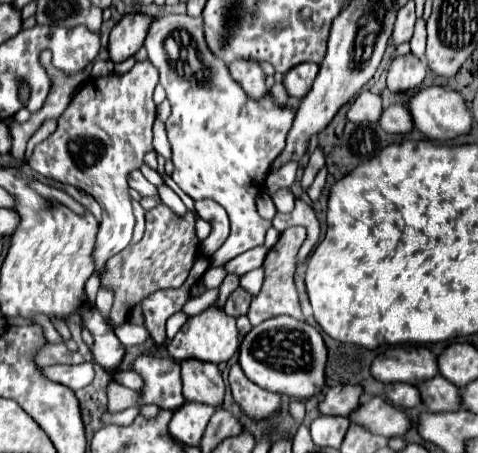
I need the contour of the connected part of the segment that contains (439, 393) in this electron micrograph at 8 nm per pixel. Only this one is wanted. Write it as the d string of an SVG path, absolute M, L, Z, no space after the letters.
M440 374L418 384L418 390L422 396L422 404L430 412L452 412L460 408L460 390Z

